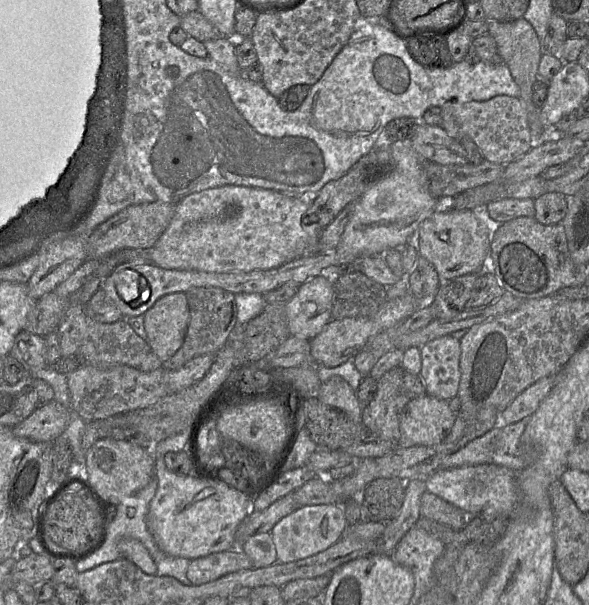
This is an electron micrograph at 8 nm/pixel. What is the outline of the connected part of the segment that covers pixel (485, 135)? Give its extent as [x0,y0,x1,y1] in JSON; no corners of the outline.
[440,95,537,166]

